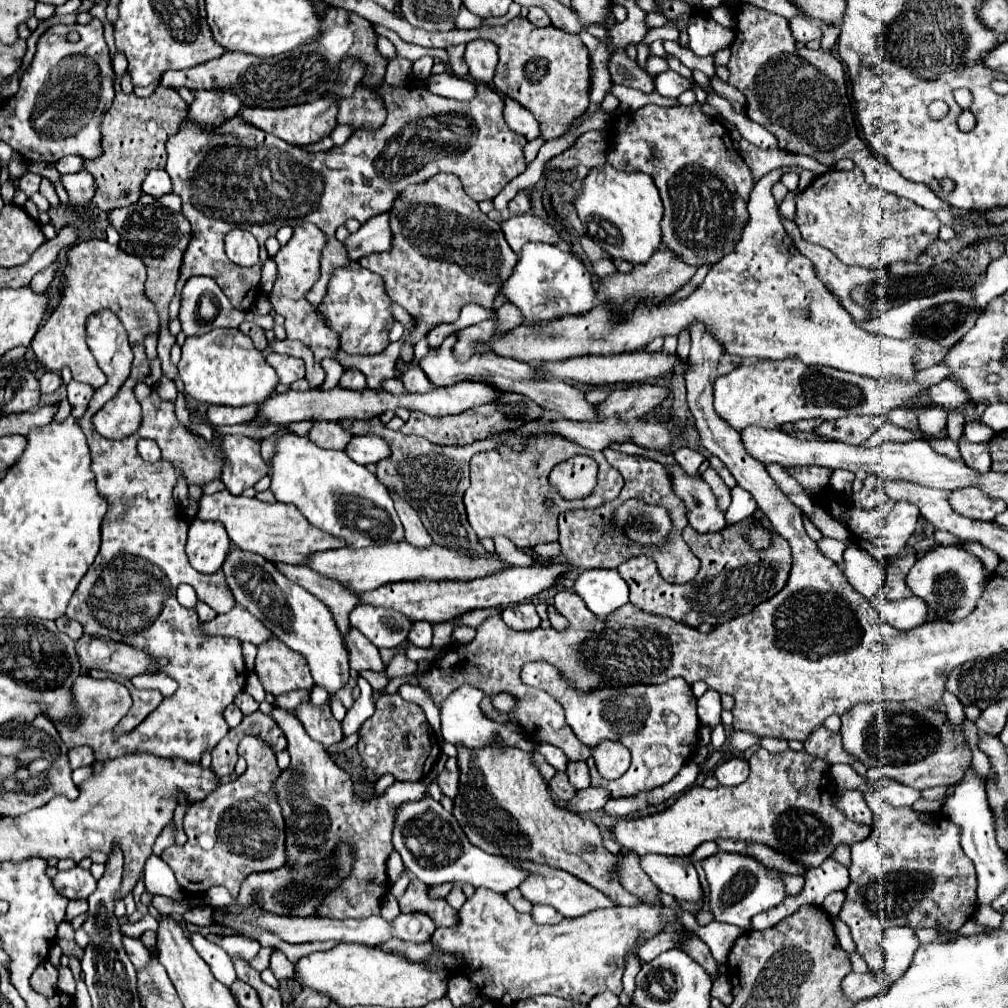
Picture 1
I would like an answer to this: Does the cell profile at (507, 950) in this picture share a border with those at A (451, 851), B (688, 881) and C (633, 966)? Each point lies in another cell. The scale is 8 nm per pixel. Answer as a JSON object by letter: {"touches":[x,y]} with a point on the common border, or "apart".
{"A":{"touches":[490,890]},"B":{"touches":[690,901]},"C":{"touches":[624,970]}}

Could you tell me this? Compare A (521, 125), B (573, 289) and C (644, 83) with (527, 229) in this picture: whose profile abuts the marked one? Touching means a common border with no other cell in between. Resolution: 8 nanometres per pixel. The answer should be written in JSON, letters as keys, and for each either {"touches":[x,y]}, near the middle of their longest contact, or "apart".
{"A":"apart","B":{"touches":[538,242]},"C":"apart"}

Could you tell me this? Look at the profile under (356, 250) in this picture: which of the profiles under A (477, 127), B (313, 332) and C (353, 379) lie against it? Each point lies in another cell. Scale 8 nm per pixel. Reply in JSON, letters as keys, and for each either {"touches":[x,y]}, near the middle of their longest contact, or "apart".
{"A":{"touches":[374,216]},"B":"apart","C":"apart"}

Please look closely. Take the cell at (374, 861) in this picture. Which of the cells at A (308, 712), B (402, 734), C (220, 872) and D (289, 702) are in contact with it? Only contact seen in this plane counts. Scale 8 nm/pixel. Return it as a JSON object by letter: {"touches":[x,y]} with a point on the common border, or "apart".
{"A":{"touches":[307,732]},"B":{"touches":[415,780]},"C":{"touches":[282,816]},"D":{"touches":[284,708]}}

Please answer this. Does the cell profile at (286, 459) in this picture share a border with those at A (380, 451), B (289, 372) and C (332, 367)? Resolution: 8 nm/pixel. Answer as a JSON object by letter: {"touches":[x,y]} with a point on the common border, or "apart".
{"A":{"touches":[352,459]},"B":"apart","C":"apart"}

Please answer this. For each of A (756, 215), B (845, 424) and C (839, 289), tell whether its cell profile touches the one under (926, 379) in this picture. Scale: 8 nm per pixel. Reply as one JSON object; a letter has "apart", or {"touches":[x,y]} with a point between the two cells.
{"A":{"touches":[839,369]},"B":{"touches":[856,414]},"C":"apart"}

